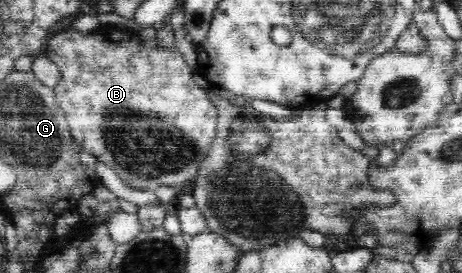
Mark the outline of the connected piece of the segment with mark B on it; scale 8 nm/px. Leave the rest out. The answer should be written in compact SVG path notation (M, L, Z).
M103 26L89 35L83 35L77 30L61 31L51 37L45 47L44 54L48 57L61 71L61 81L55 86L56 101L61 107L61 110L67 117L67 122L70 128L72 138L75 139L77 145L91 153L99 161L104 162L112 168L116 175L123 180L127 186L136 188L137 190L156 189L158 186L180 186L188 183L189 180L196 177L197 171L207 156L213 140L216 136L216 125L218 124L218 112L215 110L213 101L209 99L209 95L201 87L195 85L193 76L195 71L192 70L183 59L177 49L165 51L163 49L144 49L140 38L135 33L124 30L119 26Z

